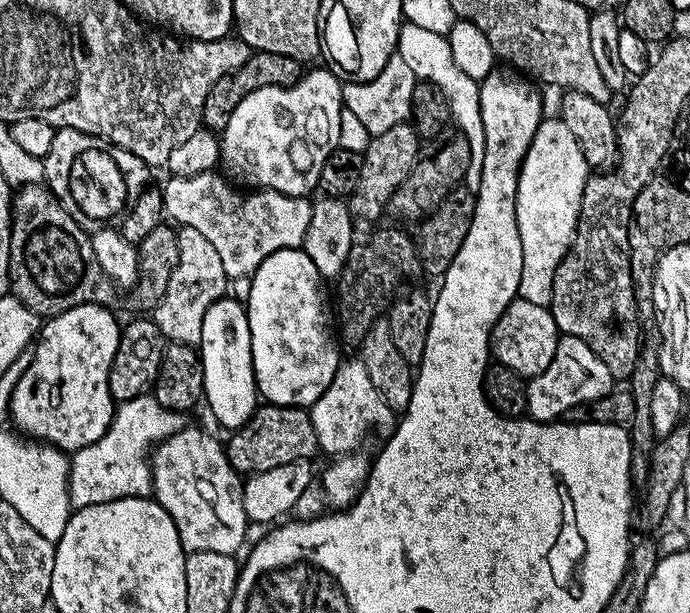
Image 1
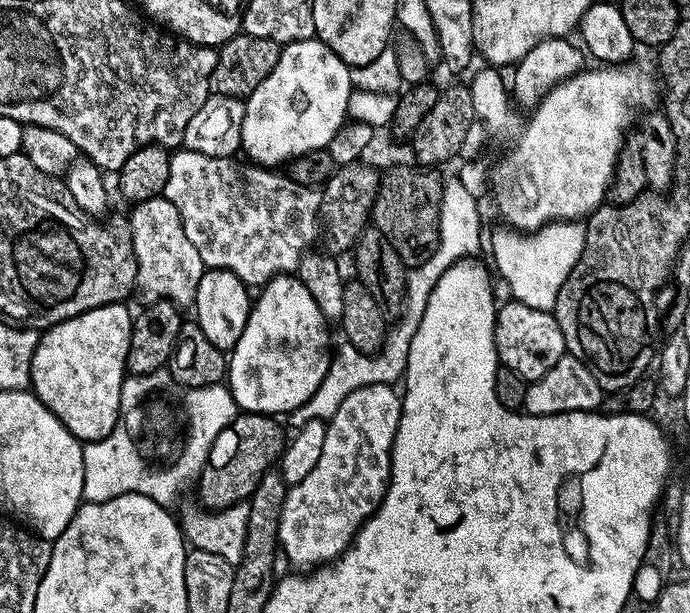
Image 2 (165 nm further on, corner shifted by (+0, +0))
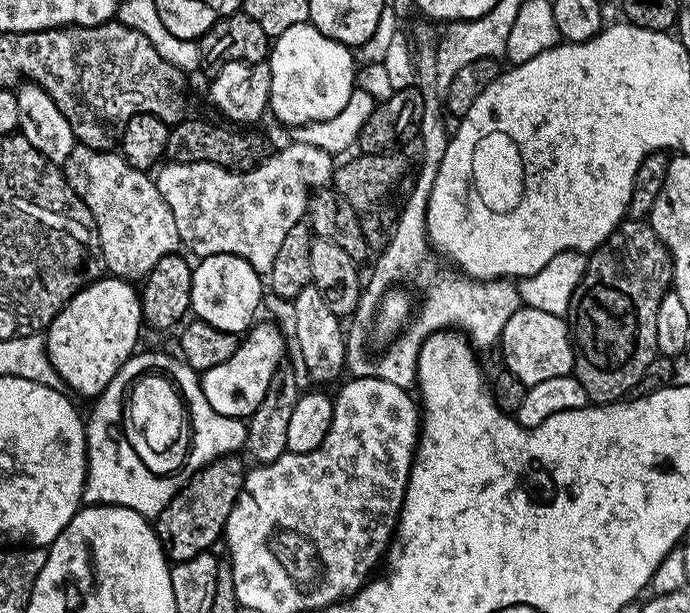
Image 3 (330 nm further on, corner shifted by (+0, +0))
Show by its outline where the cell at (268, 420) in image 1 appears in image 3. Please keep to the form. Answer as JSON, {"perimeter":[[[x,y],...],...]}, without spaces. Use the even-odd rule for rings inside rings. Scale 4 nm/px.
{"perimeter":[[[236,454],[217,456],[205,468],[200,468],[174,494],[158,517],[158,535],[164,551],[172,562],[189,560],[209,551],[215,540],[224,535],[226,522],[236,511],[238,501],[246,488],[246,468]]]}

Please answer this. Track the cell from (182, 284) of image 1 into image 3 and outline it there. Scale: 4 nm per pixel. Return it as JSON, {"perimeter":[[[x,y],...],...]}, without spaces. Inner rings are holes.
{"perimeter":[[[77,146],[63,161],[62,175],[69,182],[77,180],[81,184],[78,192],[88,199],[86,206],[100,236],[98,250],[111,275],[129,282],[143,278],[162,258],[173,255],[181,247],[174,214],[170,214],[170,206],[166,206],[155,179],[147,171],[132,168],[119,151]]]}

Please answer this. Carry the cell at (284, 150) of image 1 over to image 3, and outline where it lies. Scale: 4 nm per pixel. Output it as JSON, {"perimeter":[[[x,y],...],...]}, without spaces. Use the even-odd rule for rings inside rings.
{"perimeter":[[[309,22],[290,26],[271,41],[267,58],[270,70],[268,107],[287,126],[334,118],[354,91],[354,52],[349,45],[326,38]]]}

